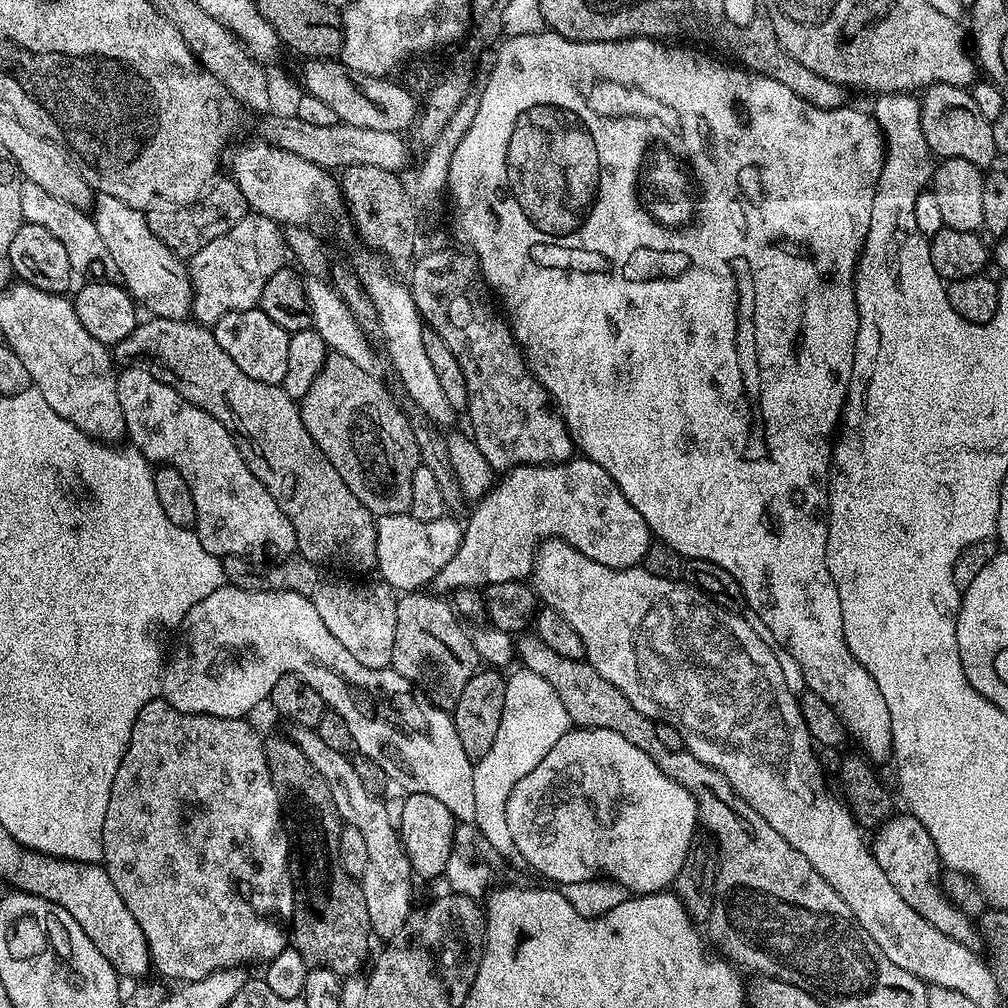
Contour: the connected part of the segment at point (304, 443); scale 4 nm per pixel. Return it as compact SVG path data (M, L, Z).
M148 318L148 321L137 323L136 328L122 342L118 342L111 349L112 359L117 365L124 366L129 362L139 362L149 372L153 372L156 377L163 382L169 384L178 394L182 394L182 398L186 398L194 406L198 406L202 410L206 410L206 414L210 414L214 418L218 418L218 422L222 422L222 426L226 426L226 430L234 438L234 442L238 446L238 450L242 454L242 458L246 462L246 466L250 466L250 470L254 474L254 478L258 478L258 482L262 482L262 486L266 486L266 490L270 490L270 494L274 498L274 502L278 502L278 506L286 514L286 518L290 518L290 522L294 526L296 534L296 546L299 555L313 562L321 562L332 564L335 560L341 560L348 568L369 568L371 569L376 562L376 522L371 512L366 506L362 506L362 502L351 492L346 486L346 482L342 482L340 475L334 470L334 466L330 466L328 461L315 451L310 434L306 430L306 426L300 417L300 409L297 401L292 400L286 394L286 390L279 384L267 384L266 382L258 382L254 378L250 378L250 374L242 374L242 370L238 370L238 366L234 362L234 358L230 358L230 354L226 354L222 350L222 346L218 346L215 331L211 327L205 326L197 322L189 322L187 319L182 320L161 320L157 318Z

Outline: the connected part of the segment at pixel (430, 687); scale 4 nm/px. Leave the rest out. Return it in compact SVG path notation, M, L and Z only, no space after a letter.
M424 590L403 593L397 599L396 614L397 626L390 667L398 674L402 674L402 678L416 685L434 706L445 710L455 708L458 698L462 698L462 690L466 690L466 682L470 682L470 678L478 671L478 665L481 663L481 658L468 637L468 628L458 619L456 612L453 611L453 605L447 599Z

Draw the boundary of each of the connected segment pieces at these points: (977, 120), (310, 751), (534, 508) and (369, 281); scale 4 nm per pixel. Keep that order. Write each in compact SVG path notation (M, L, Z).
M940 83L925 89L923 96L924 102L919 107L920 128L933 155L941 159L970 161L979 168L991 167L990 164L998 156L993 123L984 118L971 93L964 88Z
M296 726L291 730L293 732L290 732L290 739L296 743L298 750L302 750L302 754L310 758L318 774L326 778L326 786L330 786L330 798L334 798L334 806L341 821L347 827L362 830L362 839L366 842L366 874L358 877L358 883L366 902L368 926L373 937L381 936L381 941L390 941L394 934L398 934L398 930L402 930L402 926L414 911L414 873L404 849L404 841L400 839L399 831L389 825L384 800L362 786L361 779L358 778L357 771L347 755L330 750L314 728Z
M573 458L563 464L519 464L516 468L507 469L504 476L495 481L494 487L475 505L472 517L462 528L462 539L454 558L438 570L430 588L436 594L452 594L460 588L483 590L489 584L502 582L524 582L532 575L536 566L536 550L546 540L564 540L574 546L586 558L611 568L635 568L648 553L654 542L652 529L634 510L634 506L622 494L622 490L598 466L598 462L587 458Z
M368 264L362 271L364 291L368 293L369 300L376 308L378 330L384 334L384 344L388 347L388 356L404 386L409 398L425 412L427 419L433 425L452 424L458 420L456 413L450 406L449 399L438 382L438 373L430 363L424 345L424 329L426 327L416 308L416 299L412 296L407 283L399 284L395 275L383 272L376 264Z

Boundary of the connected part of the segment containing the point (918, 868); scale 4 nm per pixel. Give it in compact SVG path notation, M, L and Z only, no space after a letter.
M893 814L879 828L875 829L874 836L876 836L876 841L870 844L871 855L878 862L880 869L886 874L886 878L890 878L890 886L894 886L894 890L898 890L898 894L902 894L902 902L906 902L906 906L910 906L910 910L914 910L914 914L924 918L934 930L938 930L946 938L952 938L954 942L962 943L970 949L975 949L978 944L977 925L966 914L962 914L962 910L955 908L944 897L940 887L939 879L942 875L942 865L938 850L934 846L934 838L930 838L926 826L922 826L922 822L918 822L916 816L911 814L903 815Z

